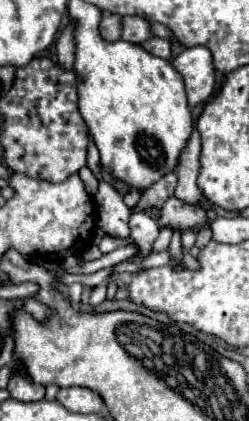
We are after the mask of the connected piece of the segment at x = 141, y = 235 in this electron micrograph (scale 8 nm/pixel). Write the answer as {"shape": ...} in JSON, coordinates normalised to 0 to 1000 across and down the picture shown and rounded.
{"shape":[[[534,506],[518,520],[526,568],[550,577],[566,610],[598,606],[598,587],[631,568],[631,525],[582,506]]]}

